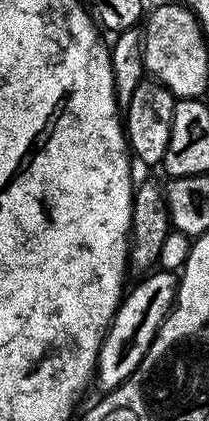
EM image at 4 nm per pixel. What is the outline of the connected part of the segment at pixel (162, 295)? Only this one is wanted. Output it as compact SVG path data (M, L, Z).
M155 270L140 280L143 281L137 283L132 291L130 289L120 301L99 347L95 384L101 388L100 391L108 392L115 389L123 384L125 378L133 374L175 302L178 275L174 271Z

